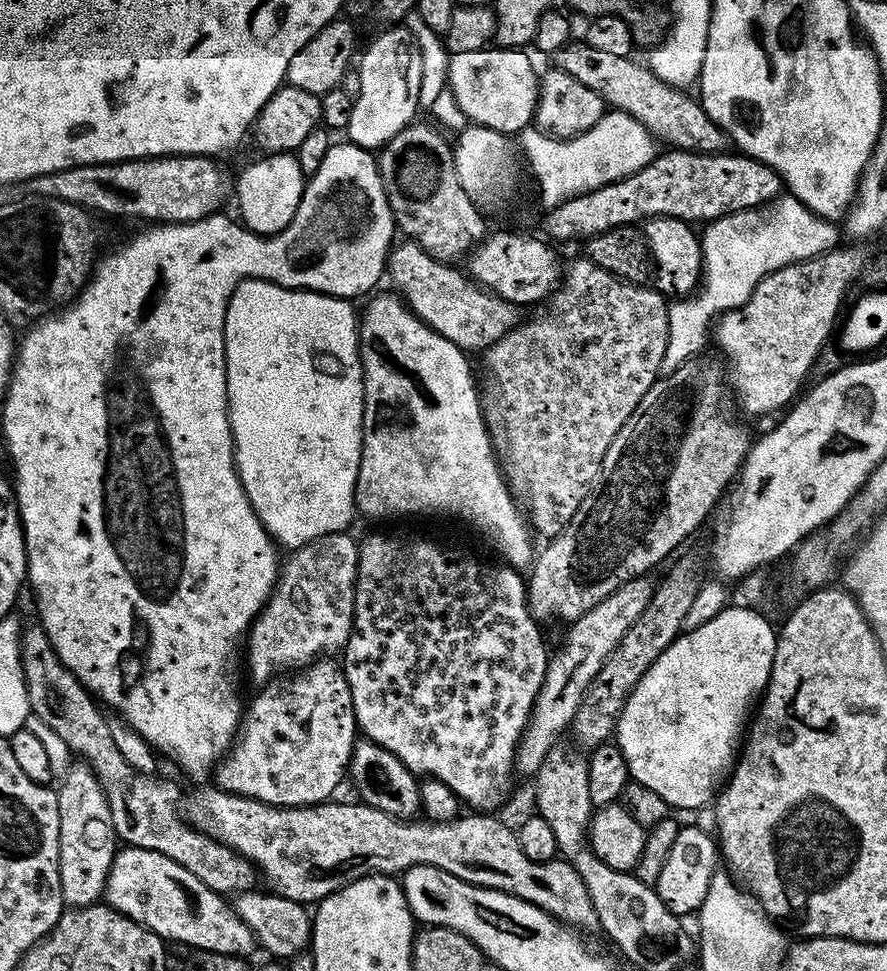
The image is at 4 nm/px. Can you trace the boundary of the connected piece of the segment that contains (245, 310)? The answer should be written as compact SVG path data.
M245 279L244 283L237 288L232 300L228 303L228 313L226 314L226 330L224 331L224 341L226 342L226 358L228 359L228 415L232 417L232 439L236 442L236 469L240 472L240 481L246 490L246 494L252 503L252 509L258 514L258 518L263 522L265 530L272 535L281 549L295 550L305 548L307 544L313 544L316 540L321 540L323 536L338 536L349 531L352 519L357 519L356 510L356 487L358 486L358 470L362 466L362 450L364 449L364 377L365 361L362 359L362 349L360 346L361 325L358 323L357 305L350 300L339 300L337 296L324 296L320 292L305 292L295 288L286 288L282 284L269 284L267 280Z

